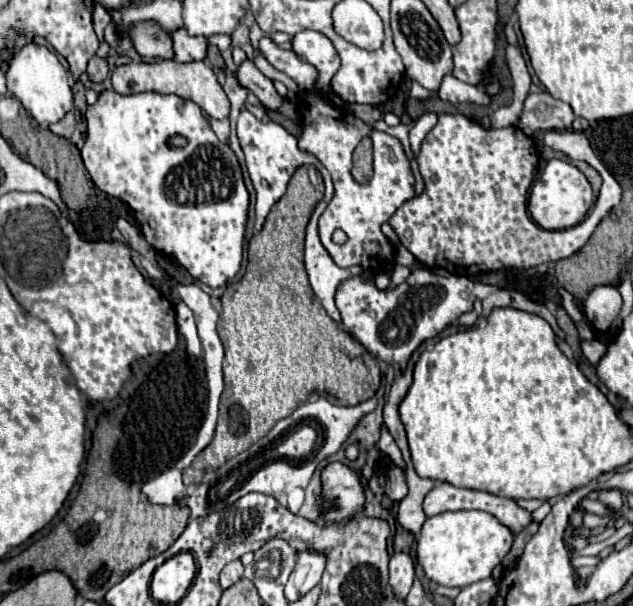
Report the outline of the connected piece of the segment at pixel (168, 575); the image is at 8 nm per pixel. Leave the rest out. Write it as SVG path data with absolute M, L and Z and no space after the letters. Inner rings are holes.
M180 552L166 560L156 572L152 582L192 582L196 576L196 560L190 552Z

